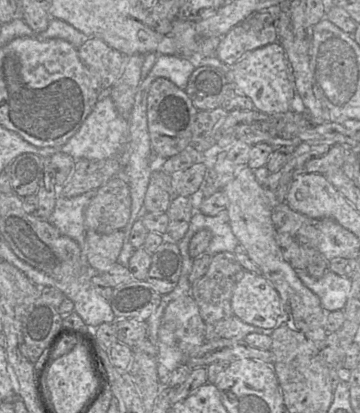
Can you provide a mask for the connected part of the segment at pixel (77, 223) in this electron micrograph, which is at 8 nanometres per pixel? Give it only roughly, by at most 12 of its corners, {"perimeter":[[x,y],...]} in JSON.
{"perimeter":[[93,191],[58,196],[48,221],[86,255],[84,213]]}

